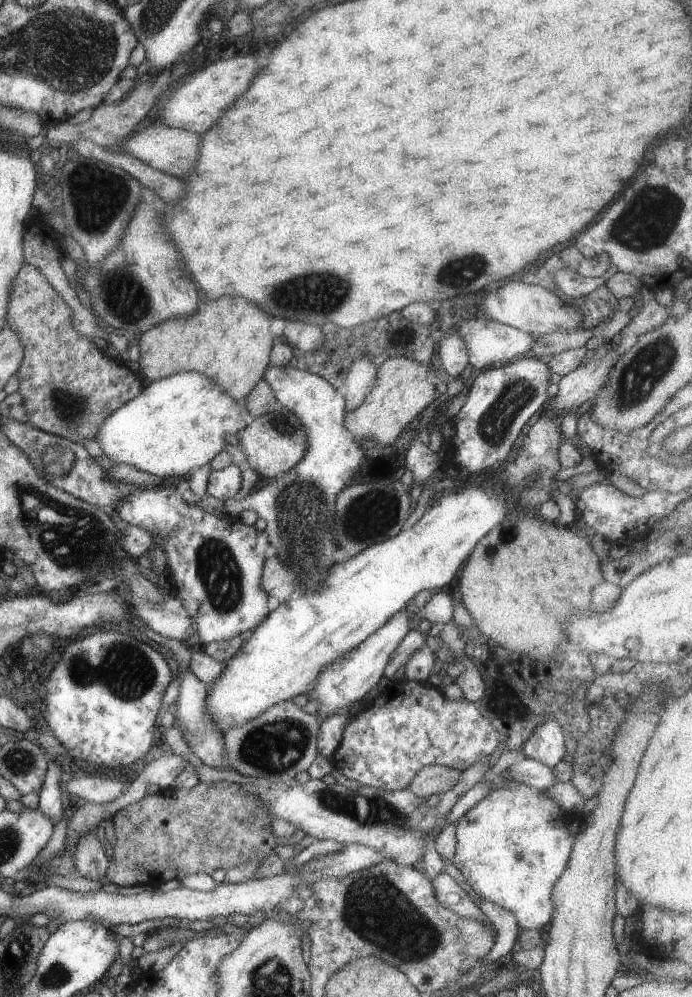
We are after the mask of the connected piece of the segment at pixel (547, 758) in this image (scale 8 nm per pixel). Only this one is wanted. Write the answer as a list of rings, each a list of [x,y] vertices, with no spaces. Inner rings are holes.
[[[548,719],[523,744],[523,756],[541,762],[553,769],[566,756],[565,734],[557,720]]]

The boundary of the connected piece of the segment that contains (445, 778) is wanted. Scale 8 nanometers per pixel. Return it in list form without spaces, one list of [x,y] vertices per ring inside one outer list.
[[[442,765],[426,766],[413,776],[407,788],[417,797],[426,800],[432,794],[441,796],[459,783],[462,772],[464,771]]]

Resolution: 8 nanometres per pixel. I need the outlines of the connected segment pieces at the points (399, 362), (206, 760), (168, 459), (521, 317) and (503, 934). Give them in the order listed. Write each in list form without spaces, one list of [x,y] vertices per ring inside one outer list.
[[[408,357],[386,359],[379,367],[378,378],[369,395],[346,416],[346,428],[357,440],[374,439],[380,444],[388,445],[398,440],[423,410],[436,400],[435,384],[428,380],[428,366]]]
[[[188,667],[182,676],[179,695],[175,702],[177,706],[176,723],[179,724],[178,728],[180,728],[180,731],[183,733],[184,740],[186,740],[190,750],[192,750],[204,764],[220,770],[230,769],[223,756],[225,736],[222,734],[222,730],[213,724],[205,708],[208,691],[208,684],[201,681]]]
[[[196,371],[181,372],[152,381],[137,397],[107,416],[99,426],[94,440],[99,442],[104,458],[108,460],[132,464],[138,470],[154,474],[158,478],[184,477],[212,462],[214,456],[226,448],[228,434],[238,434],[248,426],[244,421],[247,413],[245,399],[235,401],[215,380]]]
[[[518,277],[505,286],[501,286],[498,292],[490,292],[482,300],[480,310],[474,312],[486,316],[496,322],[497,325],[512,330],[531,334],[533,337],[549,335],[559,332],[572,334],[583,326],[583,314],[578,307],[568,304],[550,289],[538,285],[525,283]]]
[[[483,898],[478,907],[496,929],[496,938],[492,950],[484,956],[485,962],[496,961],[512,953],[516,936],[520,930],[516,916],[511,910]]]

